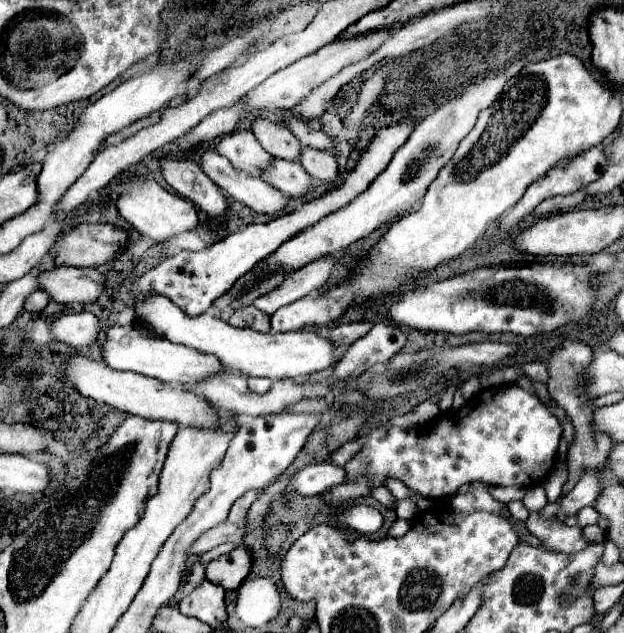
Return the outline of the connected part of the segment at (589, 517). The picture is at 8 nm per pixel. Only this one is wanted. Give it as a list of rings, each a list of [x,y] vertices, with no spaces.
[[[584,507],[584,509],[580,509],[580,511],[578,511],[578,515],[576,515],[576,517],[578,517],[578,523],[576,523],[576,525],[578,525],[580,529],[584,529],[586,525],[596,523],[596,521],[600,519],[600,513],[598,513],[594,507]]]

